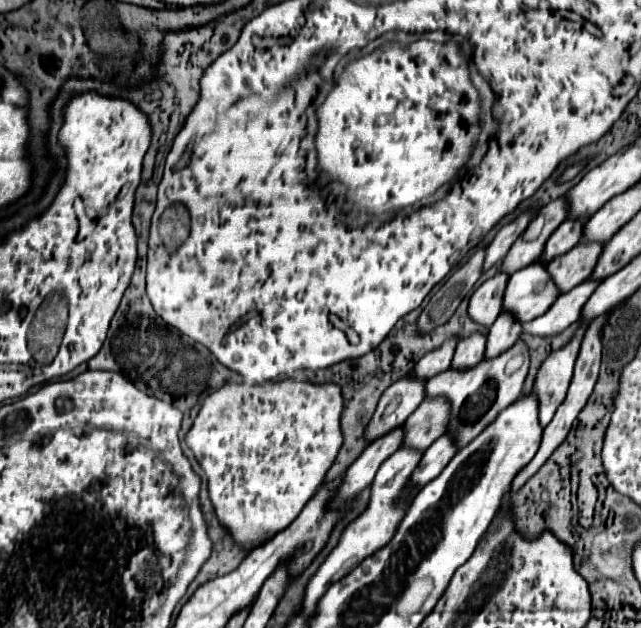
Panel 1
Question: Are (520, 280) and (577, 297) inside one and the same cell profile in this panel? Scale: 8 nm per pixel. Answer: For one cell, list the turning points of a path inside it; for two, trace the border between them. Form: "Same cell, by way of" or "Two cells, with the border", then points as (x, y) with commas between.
Two cells, with the border (522, 324), (533, 321), (533, 319), (546, 313), (562, 295), (562, 292)

